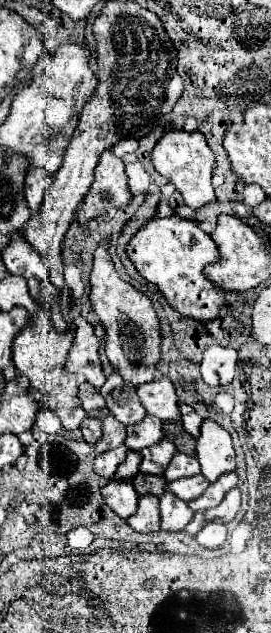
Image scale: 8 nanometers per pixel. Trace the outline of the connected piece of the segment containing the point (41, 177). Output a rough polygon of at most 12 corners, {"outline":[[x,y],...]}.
{"outline":[[45,171],[25,177],[25,201],[35,213],[49,187]]}

